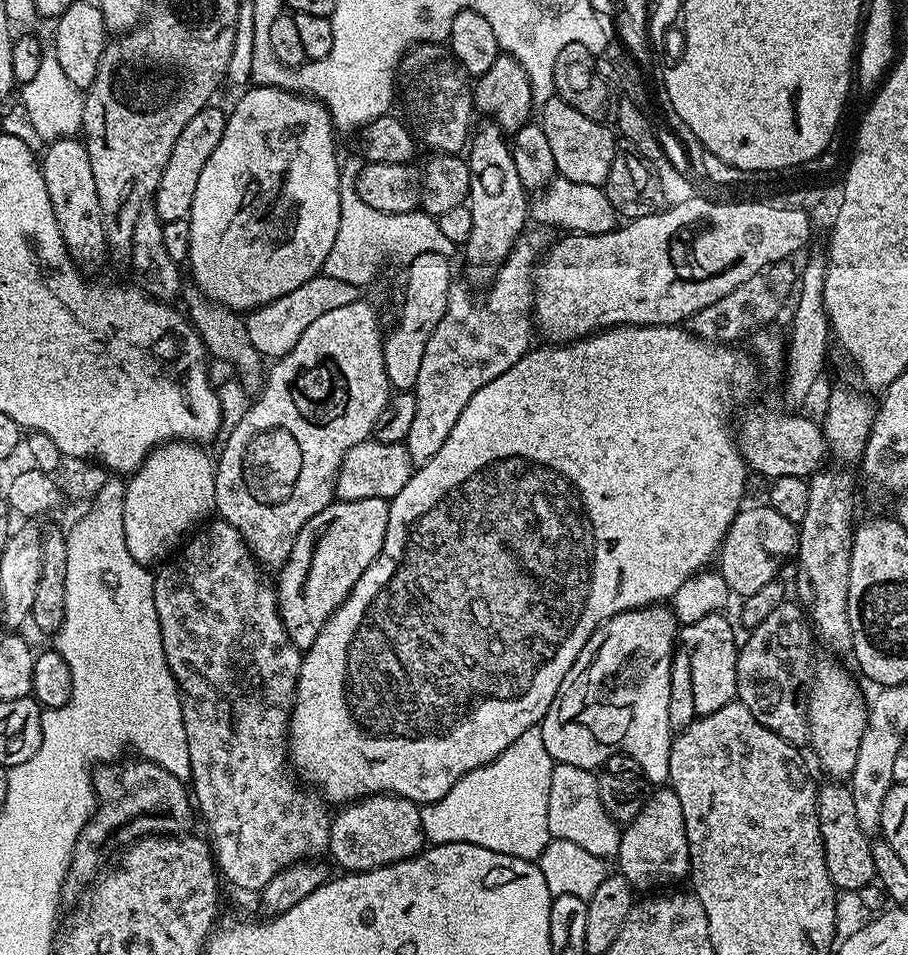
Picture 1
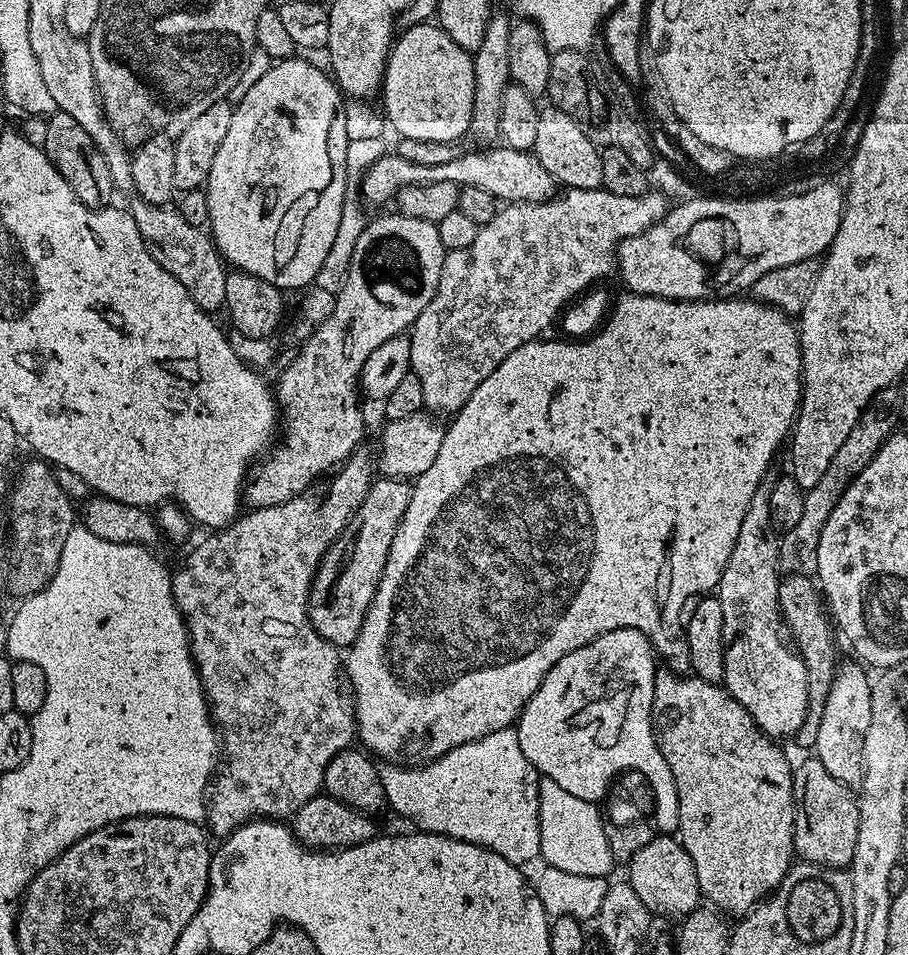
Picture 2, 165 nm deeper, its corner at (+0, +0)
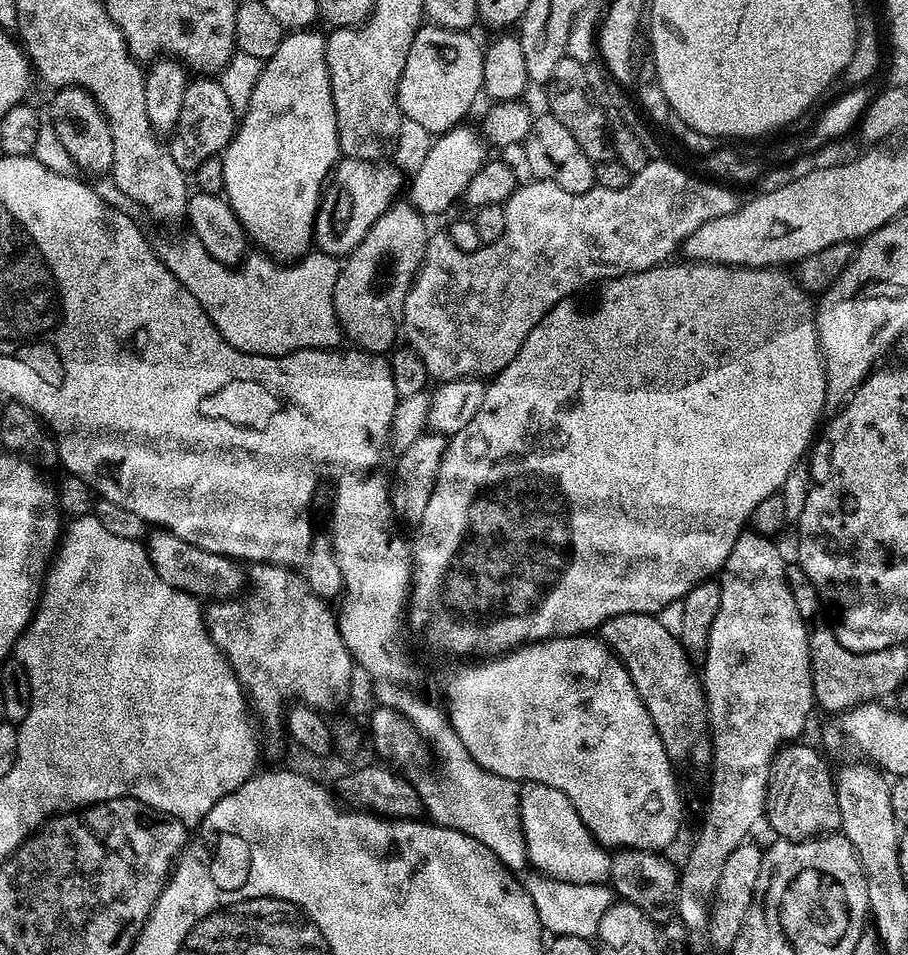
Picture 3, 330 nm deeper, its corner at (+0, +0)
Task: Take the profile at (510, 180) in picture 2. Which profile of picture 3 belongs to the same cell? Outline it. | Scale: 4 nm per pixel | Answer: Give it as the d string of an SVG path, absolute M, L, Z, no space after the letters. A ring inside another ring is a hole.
M341 159L323 193L320 211L316 213L315 247L328 256L347 258L358 242L366 238L370 226L374 226L374 222L396 203L401 195L400 178L401 170L388 162Z

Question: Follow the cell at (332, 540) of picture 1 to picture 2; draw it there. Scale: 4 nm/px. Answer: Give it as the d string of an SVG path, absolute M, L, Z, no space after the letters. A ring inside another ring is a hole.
M377 479L366 494L362 506L358 506L354 518L350 518L342 534L338 534L335 542L328 547L318 566L308 595L308 621L312 623L314 630L318 630L322 638L326 638L326 642L330 642L336 648L341 650L351 648L352 643L358 638L358 630L362 630L362 622L370 610L370 602L374 602L374 594L382 578L382 570L386 566L386 558L394 542L394 534L402 522L402 514L406 514L406 506L410 506L411 497L412 490L408 480Z

